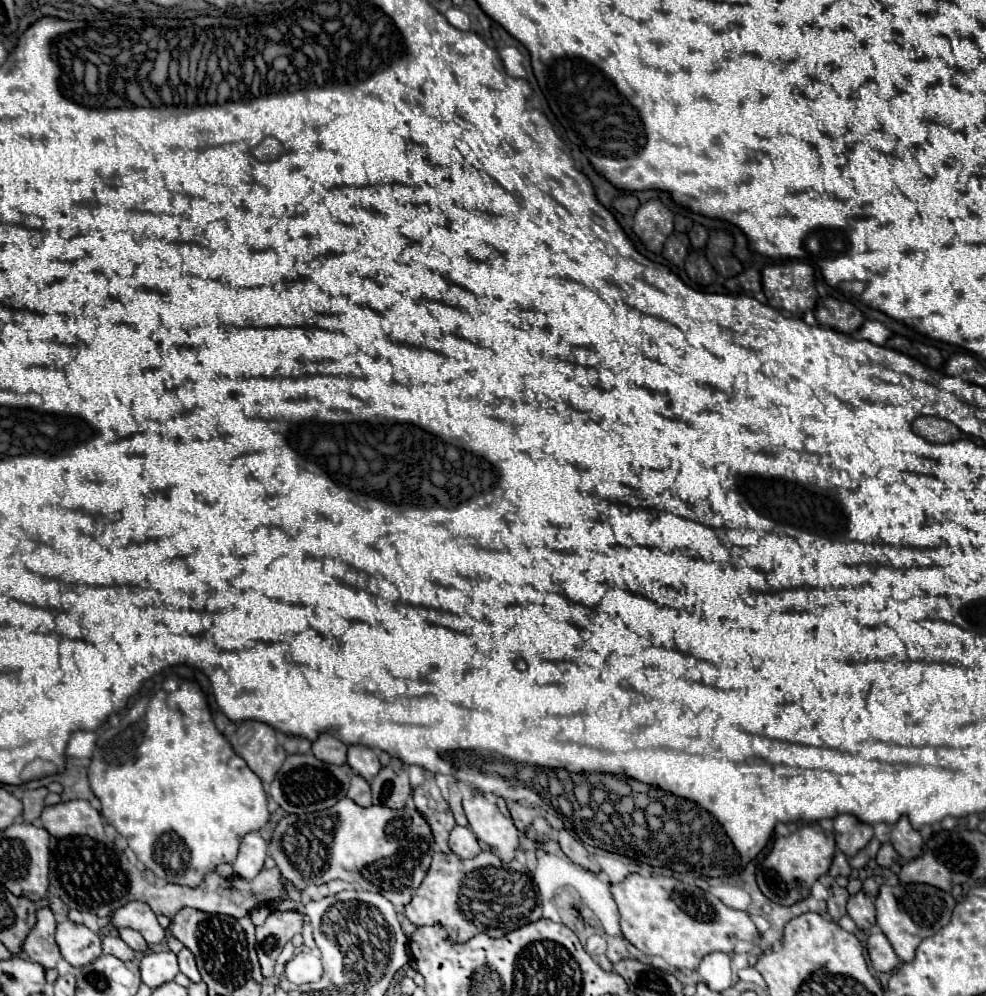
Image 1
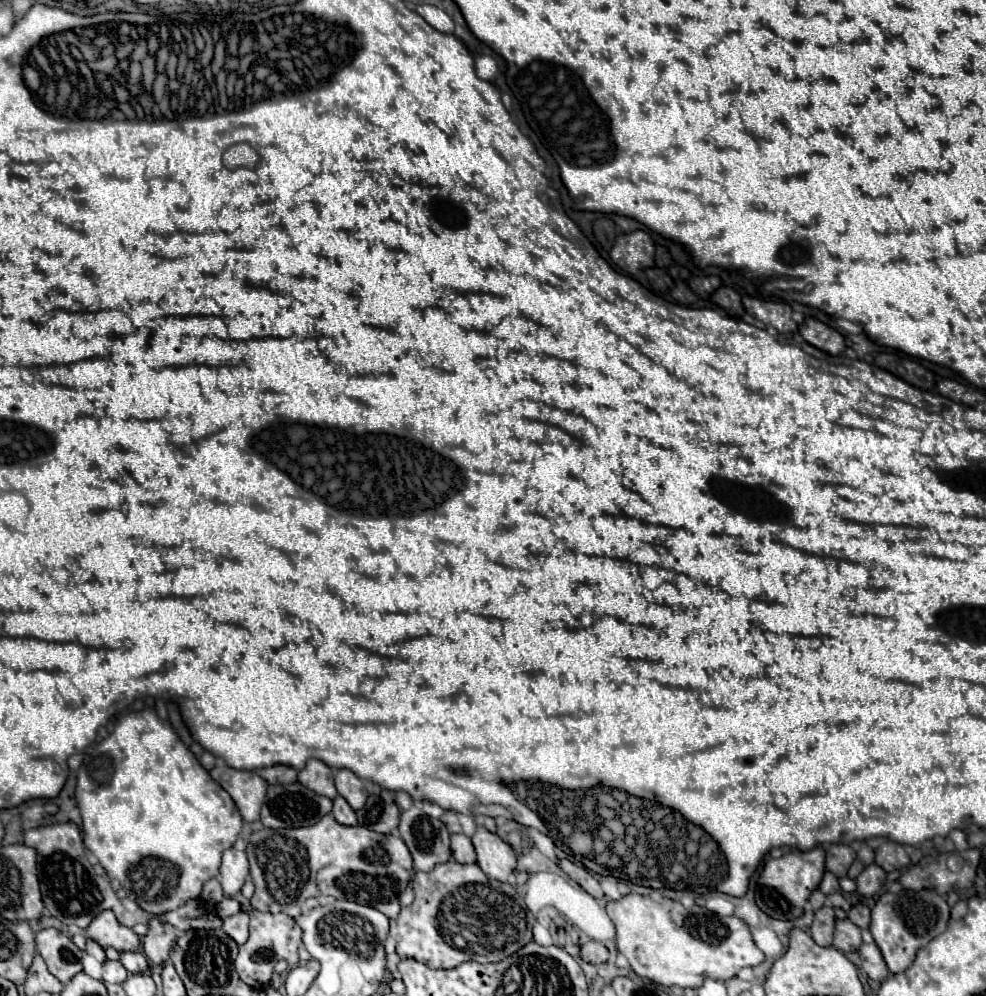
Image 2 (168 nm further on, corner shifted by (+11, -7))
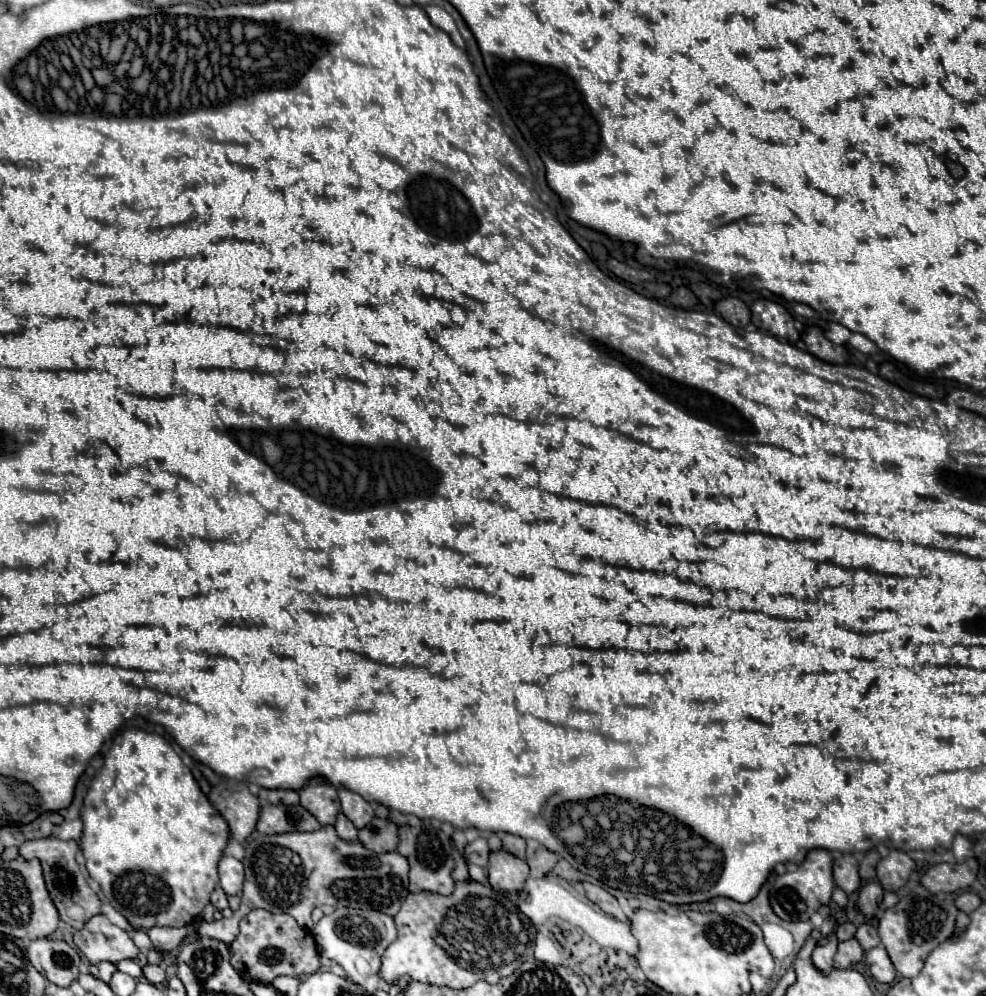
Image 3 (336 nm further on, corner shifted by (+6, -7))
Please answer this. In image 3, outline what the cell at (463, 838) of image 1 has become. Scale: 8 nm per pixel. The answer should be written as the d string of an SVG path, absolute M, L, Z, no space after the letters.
M479 837L477 841L469 843L465 847L465 859L467 859L467 863L475 863L479 867L487 867L489 865L489 845L487 845L487 839Z

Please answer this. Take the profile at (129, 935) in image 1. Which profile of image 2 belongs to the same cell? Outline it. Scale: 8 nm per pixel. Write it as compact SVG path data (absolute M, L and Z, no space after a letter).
M120 951L120 963L130 971L130 973L140 973L140 971L148 971L148 961L142 953L138 951Z

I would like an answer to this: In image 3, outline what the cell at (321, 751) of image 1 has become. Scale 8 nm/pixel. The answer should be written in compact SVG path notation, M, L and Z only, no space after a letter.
M313 779L307 787L299 791L299 795L301 795L303 807L307 807L307 811L311 811L311 815L315 815L315 819L319 819L321 825L335 823L341 811L337 789L333 789L323 779Z

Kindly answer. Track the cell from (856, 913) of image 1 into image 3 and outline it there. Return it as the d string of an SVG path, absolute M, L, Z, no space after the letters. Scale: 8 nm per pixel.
M849 939L849 941L839 943L837 955L835 955L835 967L839 967L839 969L851 969L861 959L863 959L863 949L857 943L857 939Z

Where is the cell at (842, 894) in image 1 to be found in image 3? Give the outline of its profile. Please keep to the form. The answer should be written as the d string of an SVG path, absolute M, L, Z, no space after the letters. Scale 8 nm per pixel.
M831 933L823 943L819 943L819 947L815 947L813 955L811 955L811 961L815 963L815 967L827 975L827 971L831 971L835 965L833 965L833 957L835 957L835 951L837 951L837 937Z

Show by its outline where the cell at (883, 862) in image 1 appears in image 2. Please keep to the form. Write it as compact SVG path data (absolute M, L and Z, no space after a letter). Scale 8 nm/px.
M876 863L868 865L856 879L858 883L858 893L862 897L872 897L882 889L882 883L886 879L886 871L882 871L882 867L878 867Z

